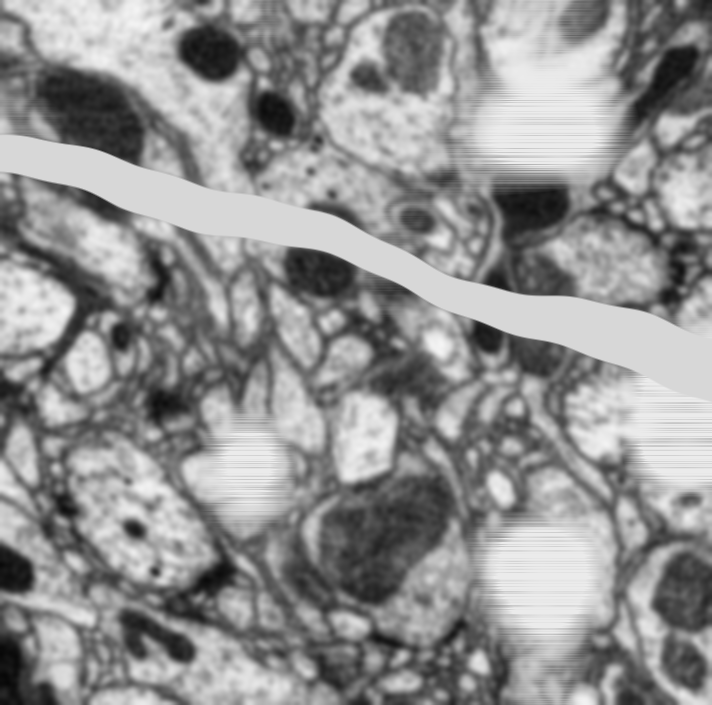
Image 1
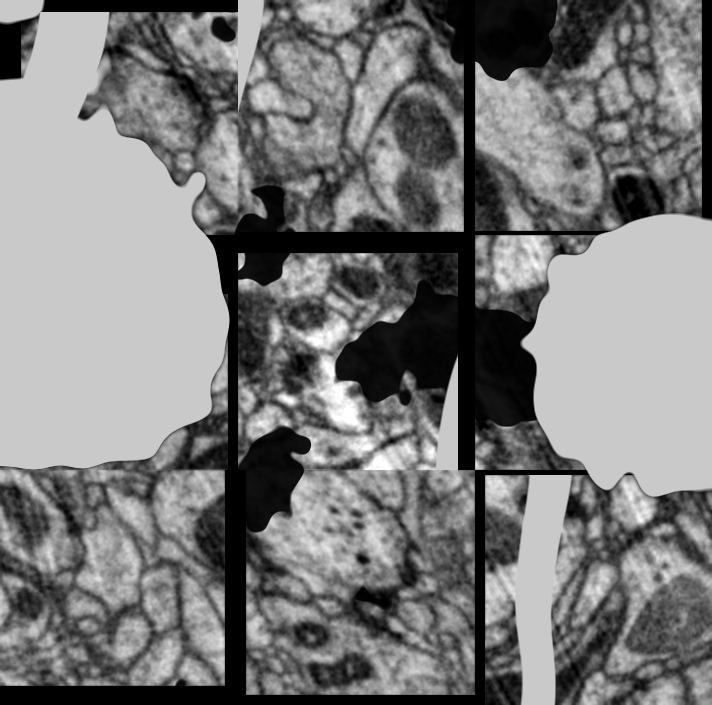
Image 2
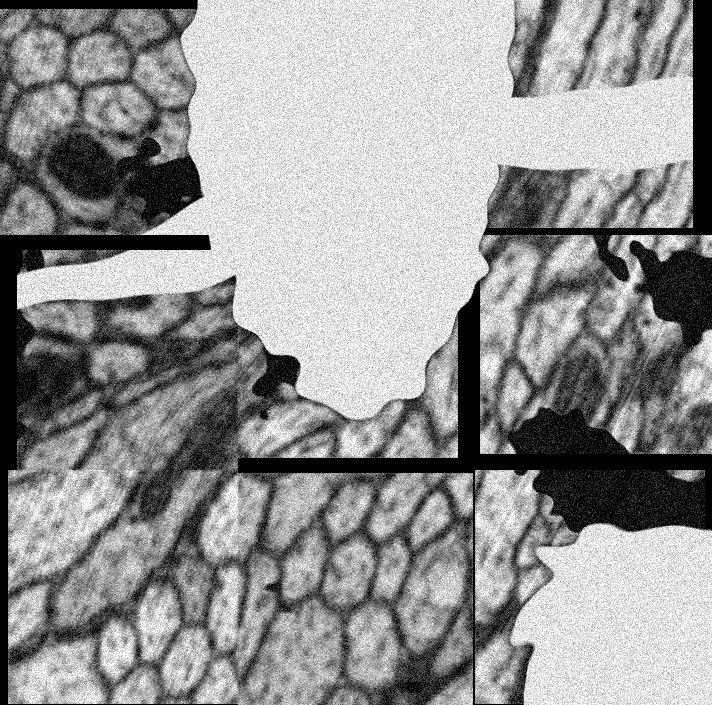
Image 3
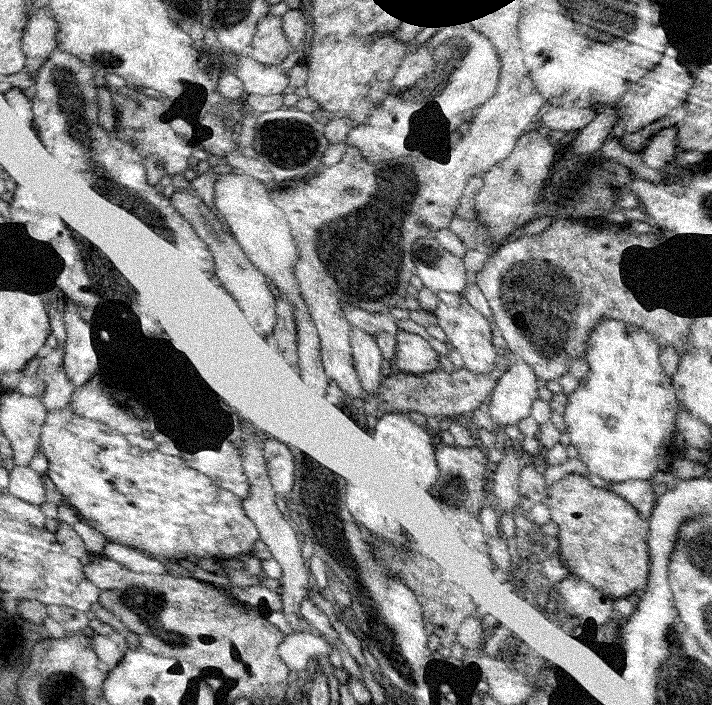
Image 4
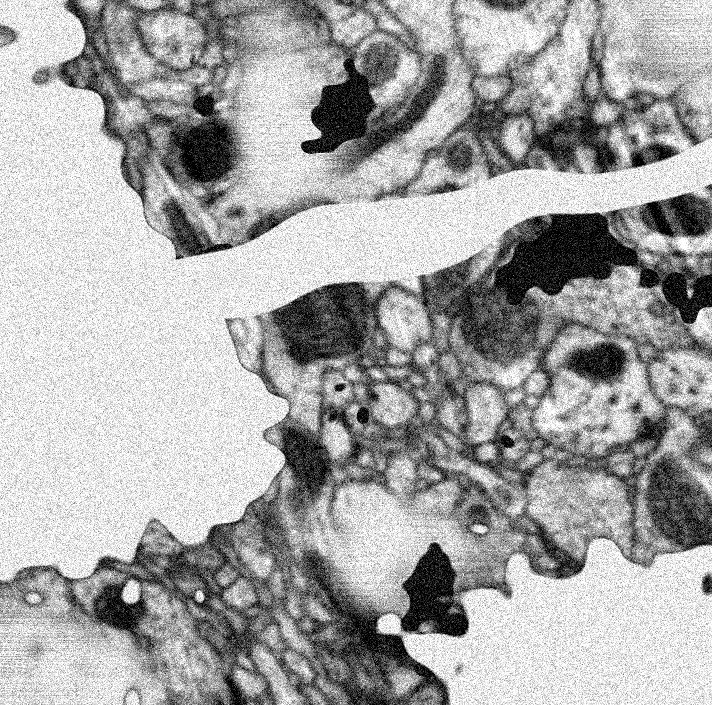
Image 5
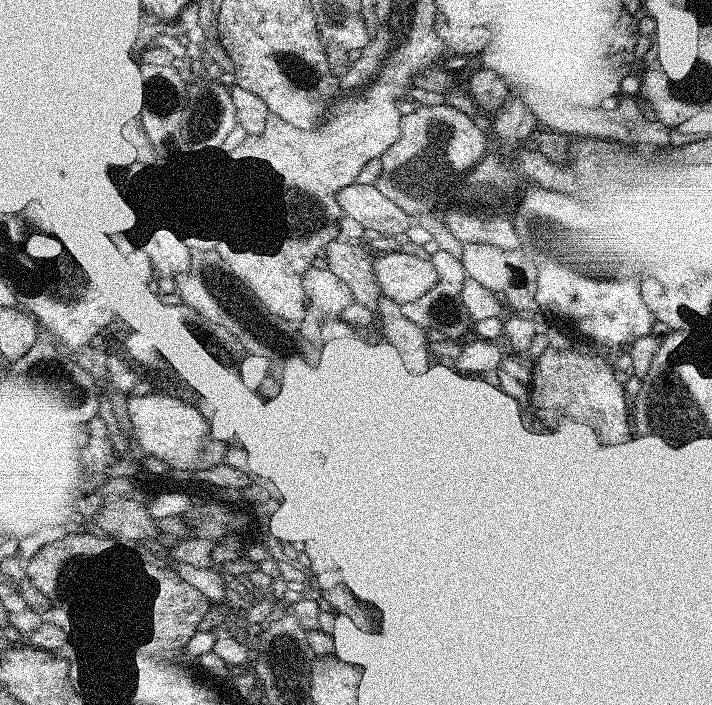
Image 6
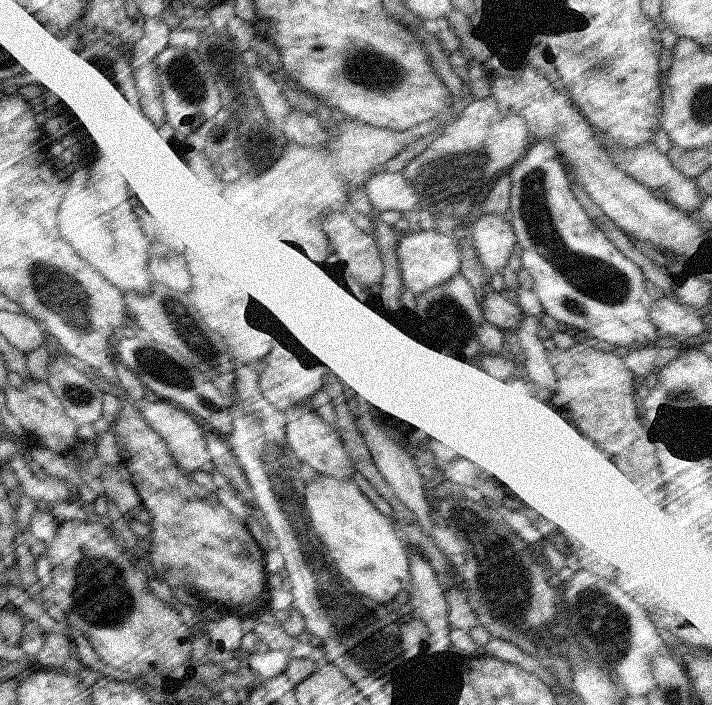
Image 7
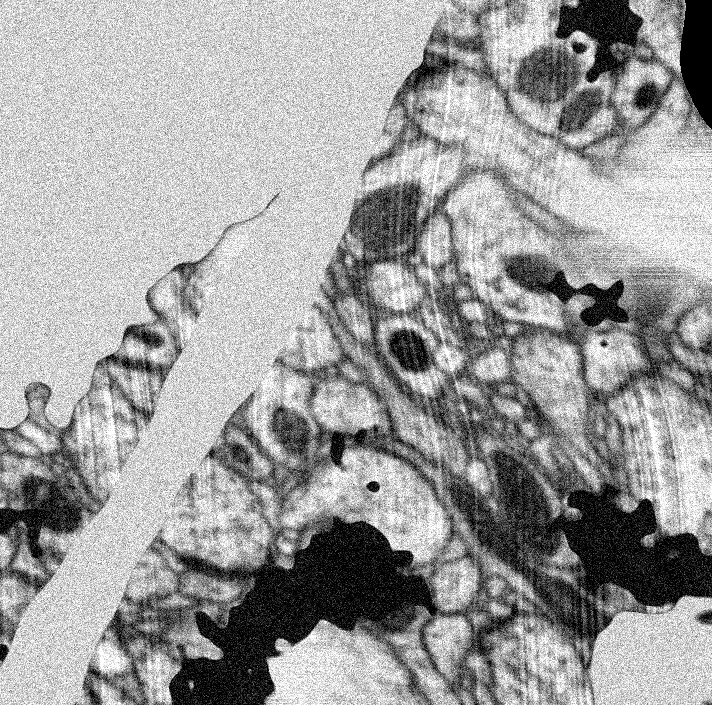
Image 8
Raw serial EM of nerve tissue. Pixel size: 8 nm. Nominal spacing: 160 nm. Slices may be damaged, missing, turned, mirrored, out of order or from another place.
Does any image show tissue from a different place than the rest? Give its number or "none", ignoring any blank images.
3

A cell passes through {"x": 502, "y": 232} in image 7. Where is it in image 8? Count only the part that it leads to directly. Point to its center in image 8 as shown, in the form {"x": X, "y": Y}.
{"x": 435, "y": 241}

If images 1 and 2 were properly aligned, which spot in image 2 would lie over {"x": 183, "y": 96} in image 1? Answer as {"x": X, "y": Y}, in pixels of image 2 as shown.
{"x": 555, "y": 190}

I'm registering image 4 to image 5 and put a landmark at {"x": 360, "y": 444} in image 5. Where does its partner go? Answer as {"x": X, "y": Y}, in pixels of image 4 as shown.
{"x": 399, "y": 394}

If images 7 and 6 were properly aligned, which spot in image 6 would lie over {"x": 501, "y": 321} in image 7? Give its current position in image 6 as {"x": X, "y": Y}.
{"x": 498, "y": 318}

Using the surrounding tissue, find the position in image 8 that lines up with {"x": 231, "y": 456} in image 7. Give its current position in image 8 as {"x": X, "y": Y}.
{"x": 239, "y": 431}

